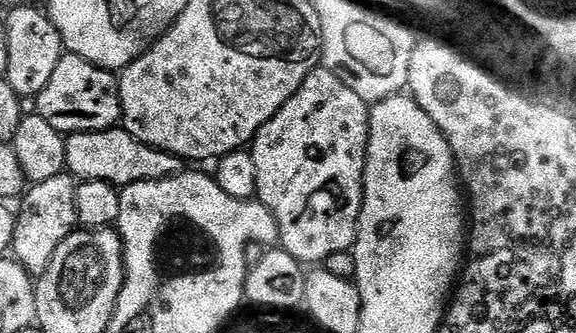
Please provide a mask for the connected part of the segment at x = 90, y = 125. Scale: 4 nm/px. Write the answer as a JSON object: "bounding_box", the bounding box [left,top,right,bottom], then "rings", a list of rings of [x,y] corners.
{"bounding_box":[34,52,121,136],"rings":[[[65,52],[58,60],[58,68],[50,75],[50,84],[34,99],[35,113],[65,136],[82,132],[98,132],[113,129],[121,121],[120,83],[117,75],[103,70],[82,56]]]}

